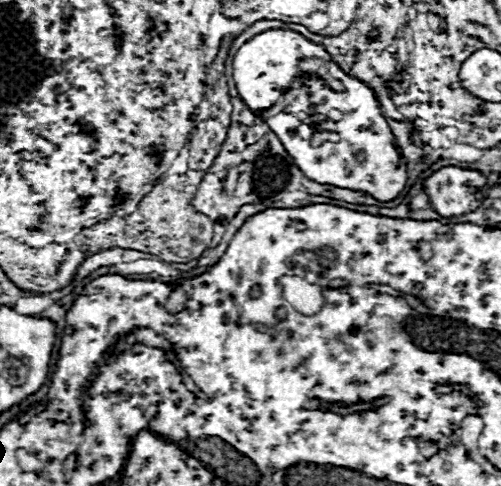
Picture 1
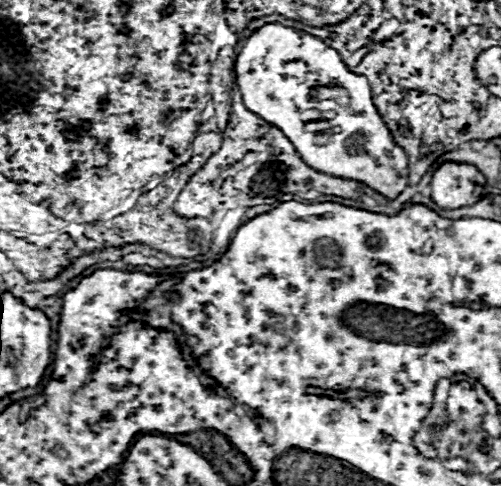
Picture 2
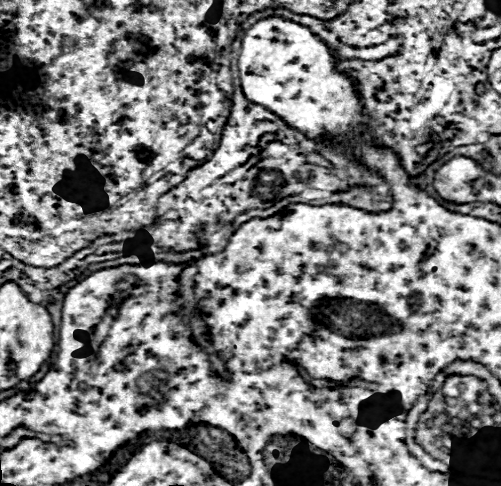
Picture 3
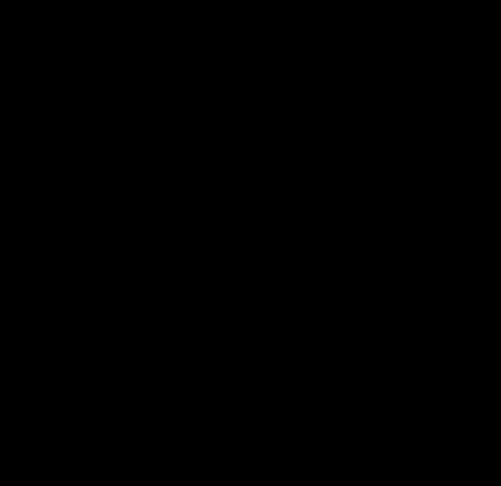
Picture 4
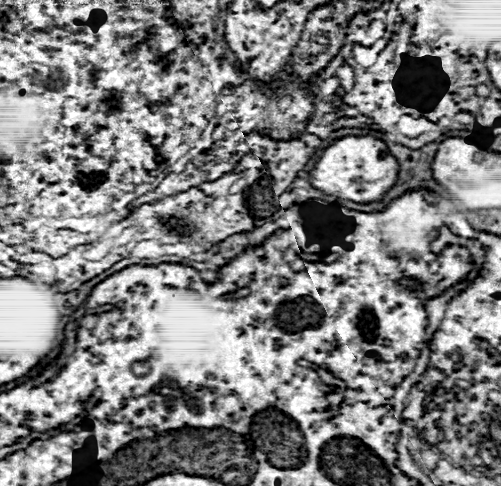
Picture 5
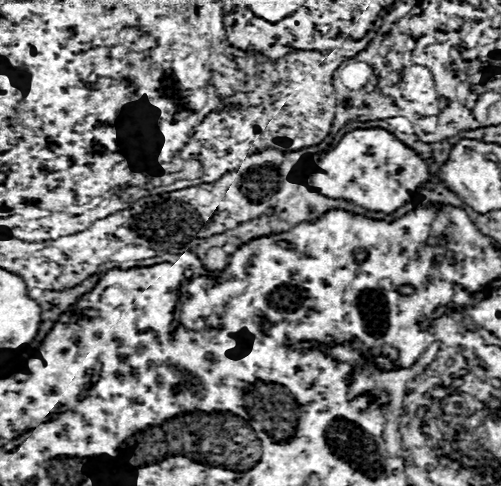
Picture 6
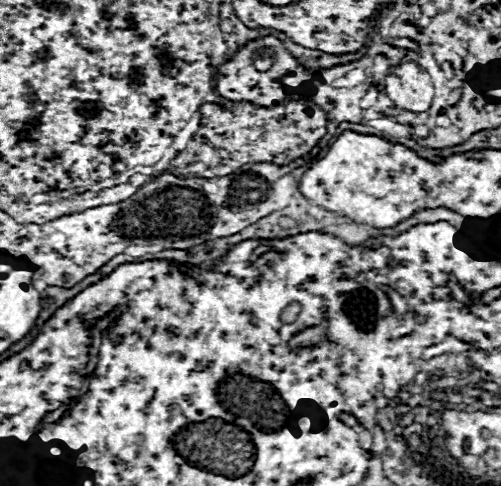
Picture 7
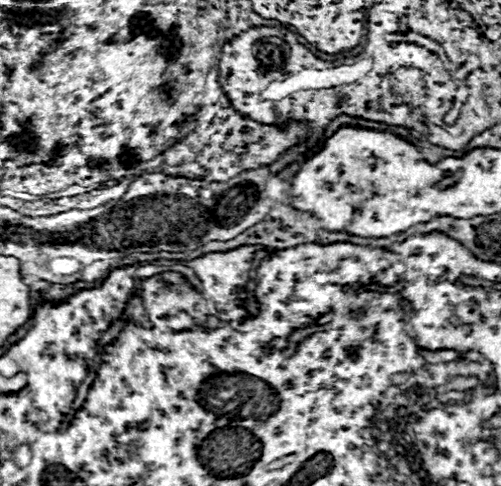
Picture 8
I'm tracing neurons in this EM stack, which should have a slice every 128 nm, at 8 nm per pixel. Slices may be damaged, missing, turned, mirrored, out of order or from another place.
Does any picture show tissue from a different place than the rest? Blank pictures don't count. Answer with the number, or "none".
none

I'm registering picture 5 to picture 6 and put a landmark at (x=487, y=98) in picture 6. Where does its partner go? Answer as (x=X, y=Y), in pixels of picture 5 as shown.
(x=476, y=98)

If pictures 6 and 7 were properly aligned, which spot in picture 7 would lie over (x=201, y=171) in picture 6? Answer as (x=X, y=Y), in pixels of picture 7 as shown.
(x=207, y=163)

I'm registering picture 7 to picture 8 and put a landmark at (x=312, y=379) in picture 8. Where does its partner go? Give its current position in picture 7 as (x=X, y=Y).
(x=311, y=378)

